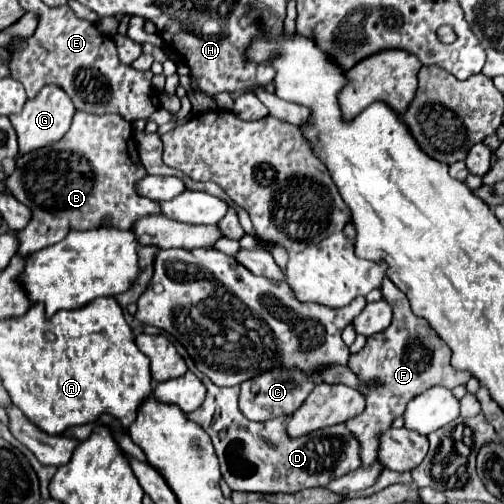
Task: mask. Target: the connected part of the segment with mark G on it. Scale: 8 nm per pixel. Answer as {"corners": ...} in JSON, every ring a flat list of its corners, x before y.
{"corners":[[55,83,53,85,45,85,37,93,37,97,27,99,27,103,21,109,21,113,9,117,13,127,17,129,17,137,19,137,19,145,21,145,21,155,27,153,27,151,45,147,45,145,53,143,53,141,59,141,69,131,73,115,75,115,75,105,73,105,71,97,59,85,55,85]]}

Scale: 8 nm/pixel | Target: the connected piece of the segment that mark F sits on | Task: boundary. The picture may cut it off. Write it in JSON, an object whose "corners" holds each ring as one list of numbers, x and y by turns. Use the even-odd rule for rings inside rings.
{"corners":[[391,279,383,281,383,299,393,307,393,321,387,329,371,335,361,349,361,353,355,353,349,357,349,367,355,369,359,379,363,381,377,381,377,389,361,389,367,399,367,407,357,417,349,419,349,431,357,433,361,437,361,459,363,465,371,465,377,459,377,439,383,431,387,431,393,423,393,419,403,417,403,411,407,403,417,397,419,393,427,391,429,387,443,385,447,389,453,389,455,385,467,383,471,379,469,371,457,371,453,369,451,361,451,349,445,345,441,337,429,327,429,323,423,317,417,317,411,311,409,299,401,289,393,285]]}

